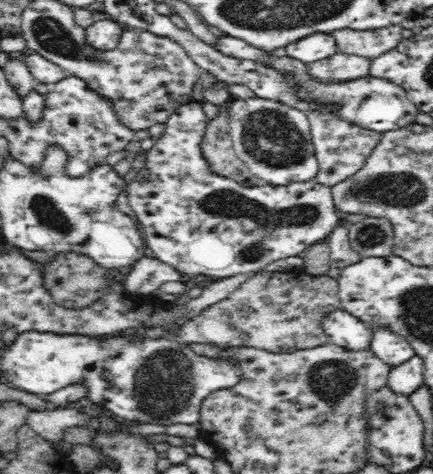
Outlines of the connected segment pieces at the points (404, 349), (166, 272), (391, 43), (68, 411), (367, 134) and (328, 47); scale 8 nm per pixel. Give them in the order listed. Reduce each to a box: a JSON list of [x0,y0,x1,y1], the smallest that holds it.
[[370,326,415,367],[124,257,209,297],[332,26,400,58],[26,407,89,443],[306,111,382,187],[282,34,336,64]]

